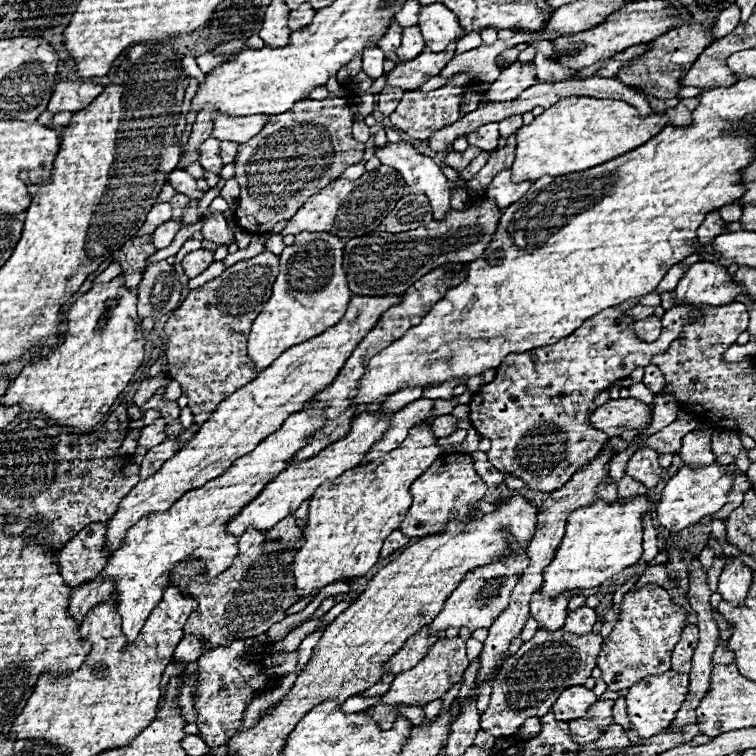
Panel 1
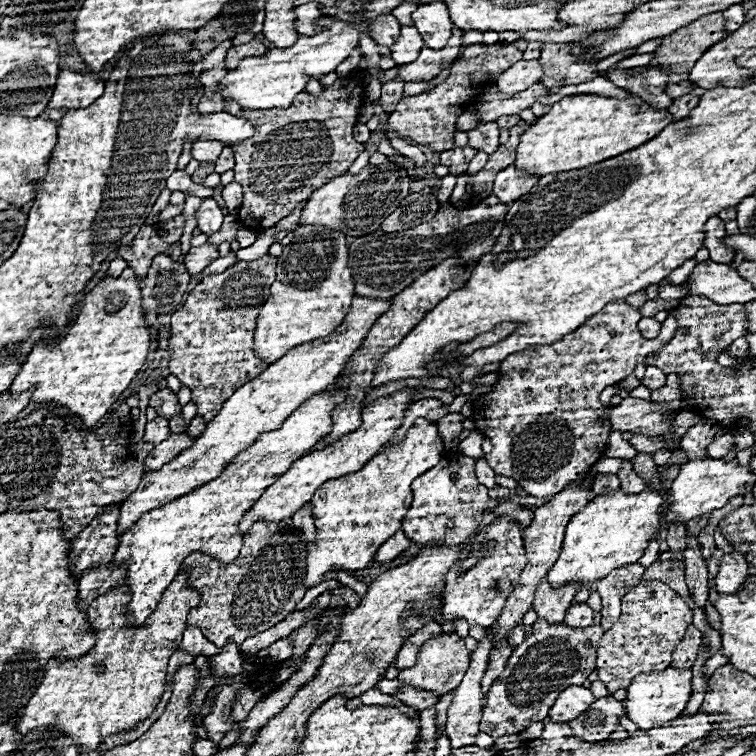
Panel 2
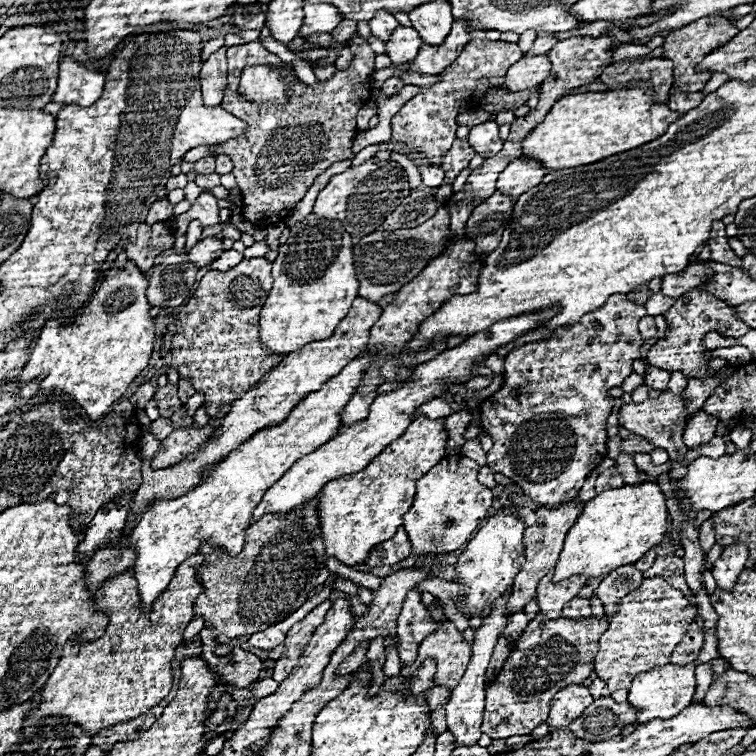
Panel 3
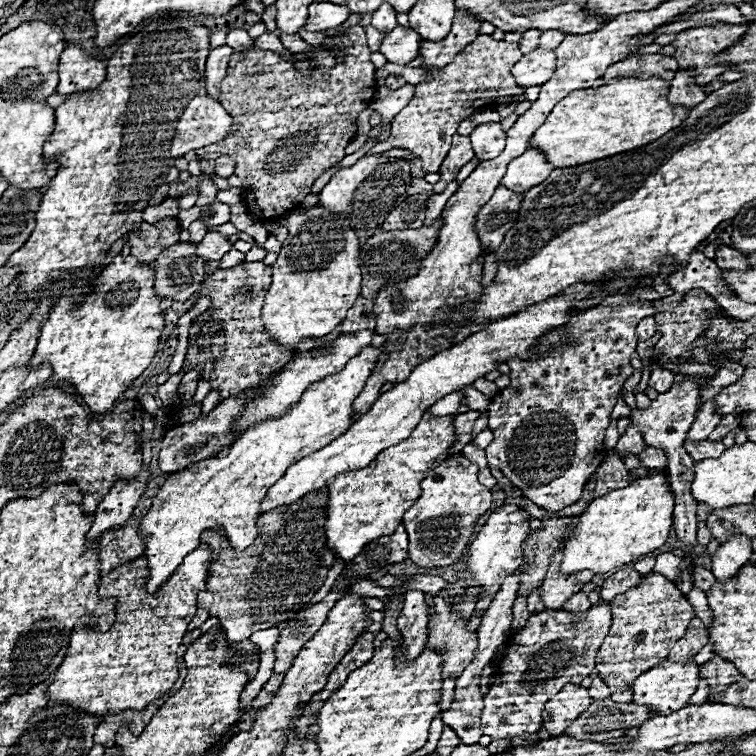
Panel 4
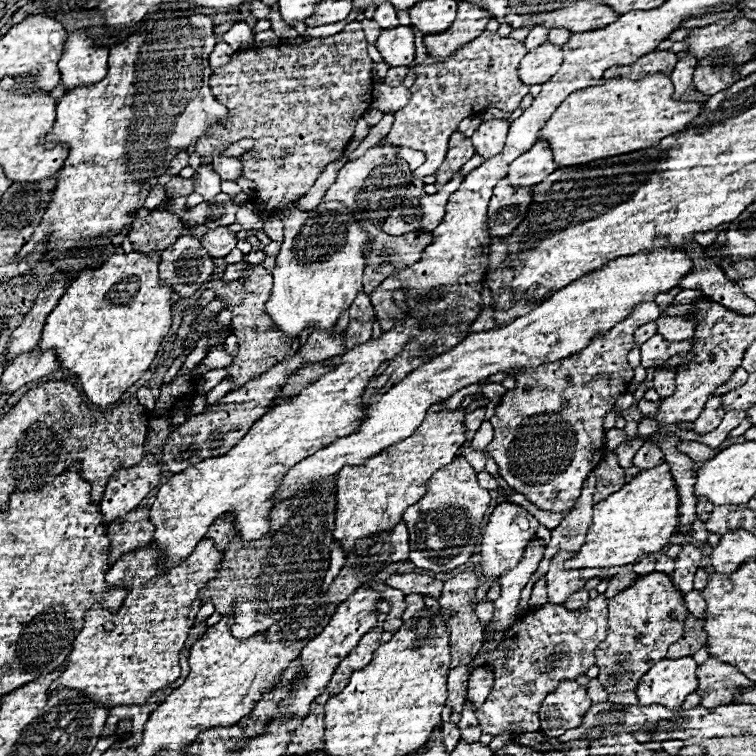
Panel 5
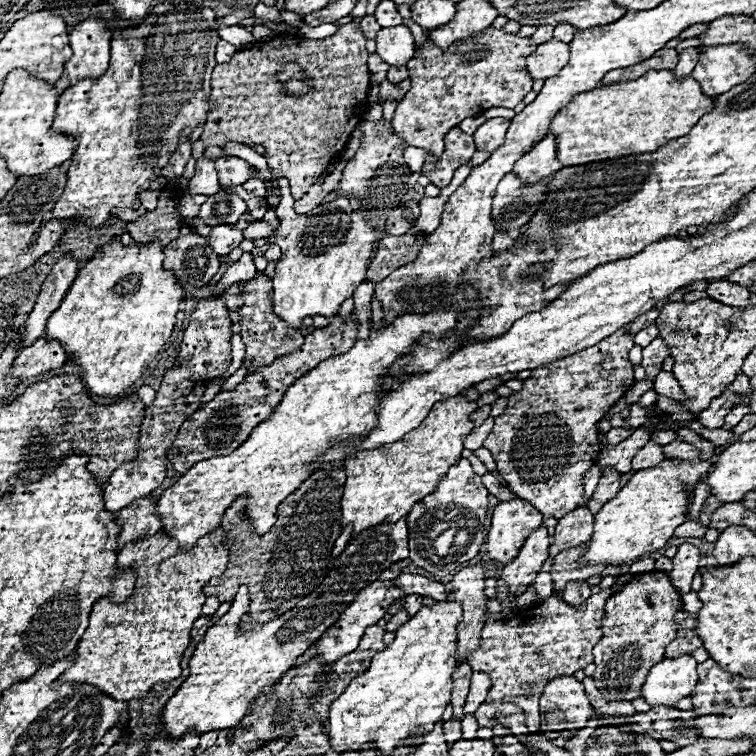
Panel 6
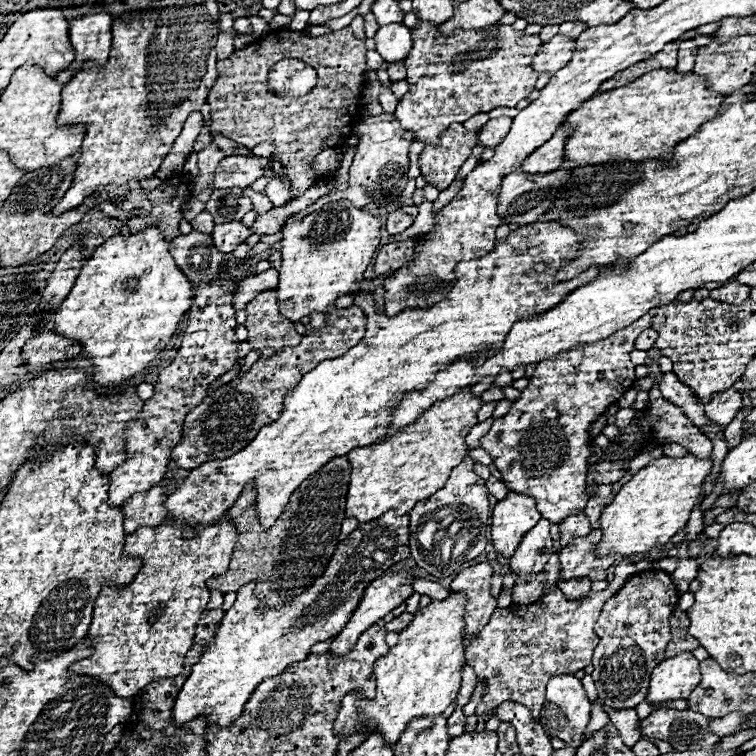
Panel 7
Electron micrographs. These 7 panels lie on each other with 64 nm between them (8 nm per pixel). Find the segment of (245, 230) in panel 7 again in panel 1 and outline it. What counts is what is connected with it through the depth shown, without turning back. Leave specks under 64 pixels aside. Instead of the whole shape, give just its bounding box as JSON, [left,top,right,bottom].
[182,248,214,278]

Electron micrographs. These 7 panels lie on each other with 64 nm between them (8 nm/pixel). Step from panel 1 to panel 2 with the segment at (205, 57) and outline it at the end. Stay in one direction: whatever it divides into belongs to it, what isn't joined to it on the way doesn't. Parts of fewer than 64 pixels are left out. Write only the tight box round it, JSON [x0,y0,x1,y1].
[202,40,232,68]

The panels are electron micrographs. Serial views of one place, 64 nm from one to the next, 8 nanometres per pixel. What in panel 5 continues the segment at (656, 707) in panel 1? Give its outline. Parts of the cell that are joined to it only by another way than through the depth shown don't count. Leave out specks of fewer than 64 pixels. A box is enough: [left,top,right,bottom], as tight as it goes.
[636,658,698,710]

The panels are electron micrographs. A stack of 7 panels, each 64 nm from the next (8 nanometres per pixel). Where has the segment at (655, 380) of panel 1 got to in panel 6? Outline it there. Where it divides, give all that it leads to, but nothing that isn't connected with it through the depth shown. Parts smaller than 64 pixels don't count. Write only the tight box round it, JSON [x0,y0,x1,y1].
[654,372,682,400]

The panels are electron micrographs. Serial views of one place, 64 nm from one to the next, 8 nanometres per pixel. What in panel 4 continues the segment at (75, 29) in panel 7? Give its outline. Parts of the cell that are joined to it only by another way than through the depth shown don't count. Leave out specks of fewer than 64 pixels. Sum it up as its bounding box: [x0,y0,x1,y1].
[58,44,106,96]

